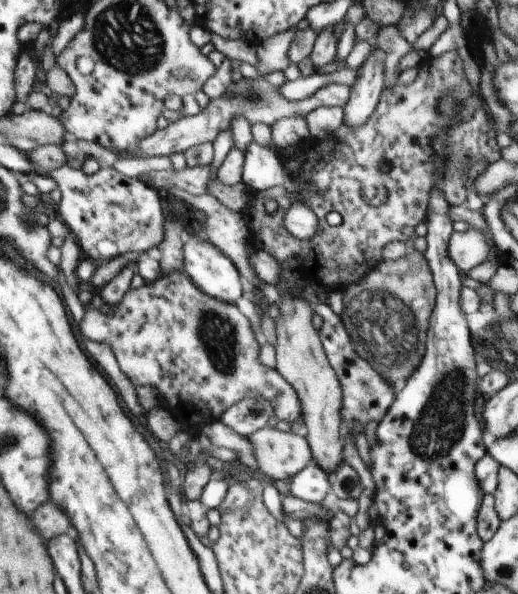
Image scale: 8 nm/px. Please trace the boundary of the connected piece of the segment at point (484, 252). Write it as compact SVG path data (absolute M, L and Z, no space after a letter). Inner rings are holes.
M467 229L465 232L453 232L447 240L449 260L467 274L473 267L485 262L493 250L492 236L480 230Z

